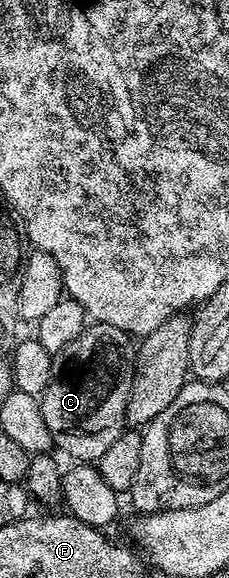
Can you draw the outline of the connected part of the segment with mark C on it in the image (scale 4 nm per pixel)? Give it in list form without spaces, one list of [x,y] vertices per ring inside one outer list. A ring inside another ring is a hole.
[[[91,323],[69,347],[54,354],[53,375],[39,397],[39,406],[56,450],[68,453],[79,463],[97,463],[128,428],[127,404],[135,374],[135,350],[131,334],[109,323]]]

